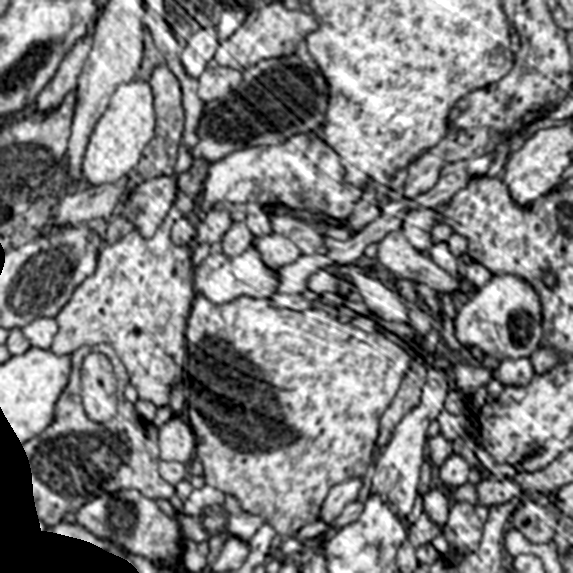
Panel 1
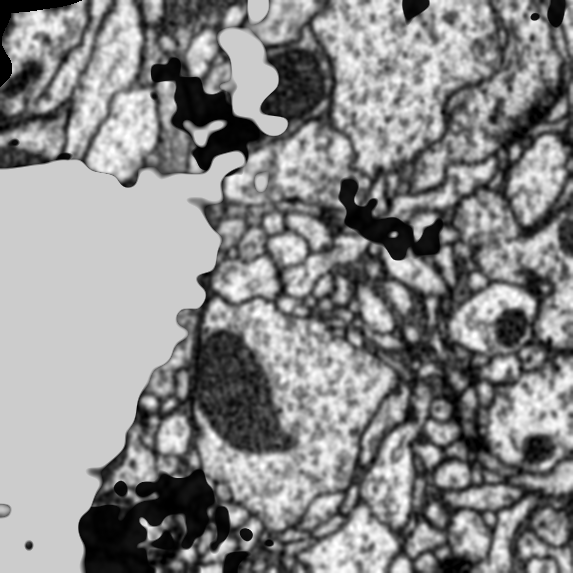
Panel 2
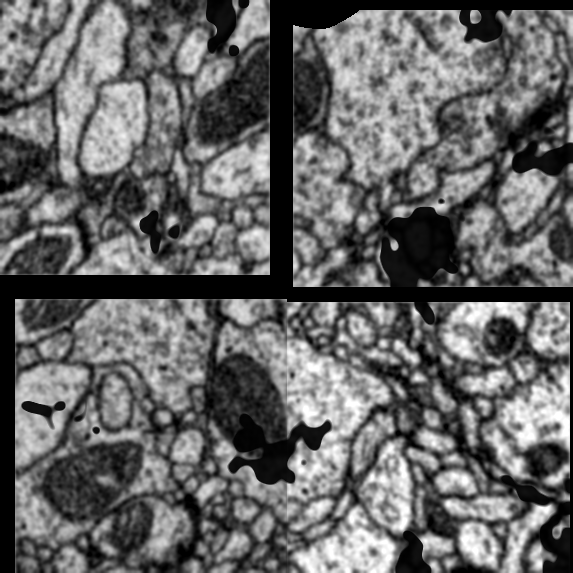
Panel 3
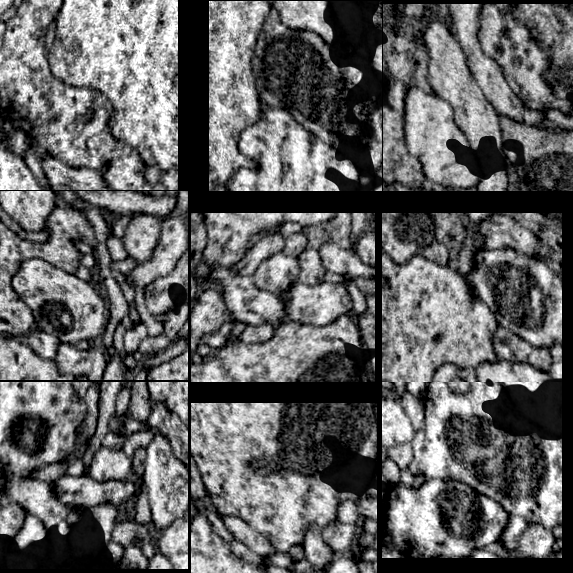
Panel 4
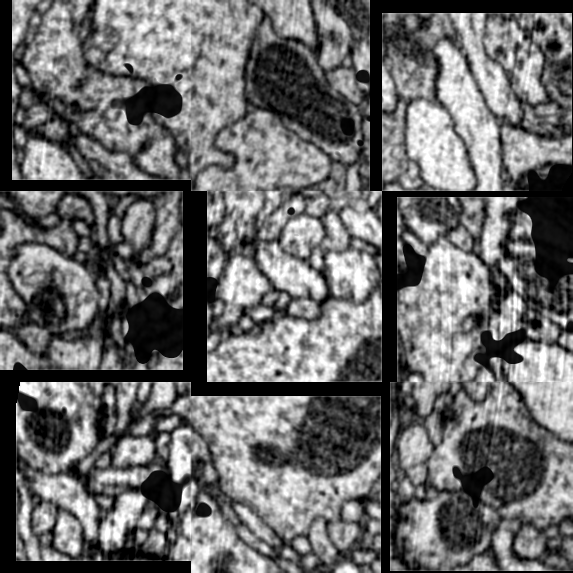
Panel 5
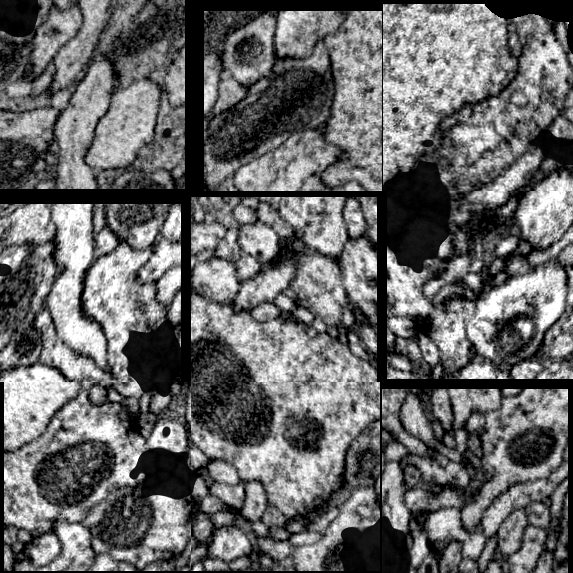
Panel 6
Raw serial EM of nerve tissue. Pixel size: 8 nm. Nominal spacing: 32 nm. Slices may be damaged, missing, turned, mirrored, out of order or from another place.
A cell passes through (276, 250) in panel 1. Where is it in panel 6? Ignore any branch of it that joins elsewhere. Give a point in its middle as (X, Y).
(260, 240)

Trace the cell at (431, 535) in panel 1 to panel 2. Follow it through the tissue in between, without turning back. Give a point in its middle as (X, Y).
(424, 539)

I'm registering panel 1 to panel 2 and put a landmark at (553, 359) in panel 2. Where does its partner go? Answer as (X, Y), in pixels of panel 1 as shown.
(564, 364)

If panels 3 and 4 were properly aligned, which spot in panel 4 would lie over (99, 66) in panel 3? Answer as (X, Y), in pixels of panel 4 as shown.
(450, 84)

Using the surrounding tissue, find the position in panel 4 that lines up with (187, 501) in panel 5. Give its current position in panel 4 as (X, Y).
(165, 520)

